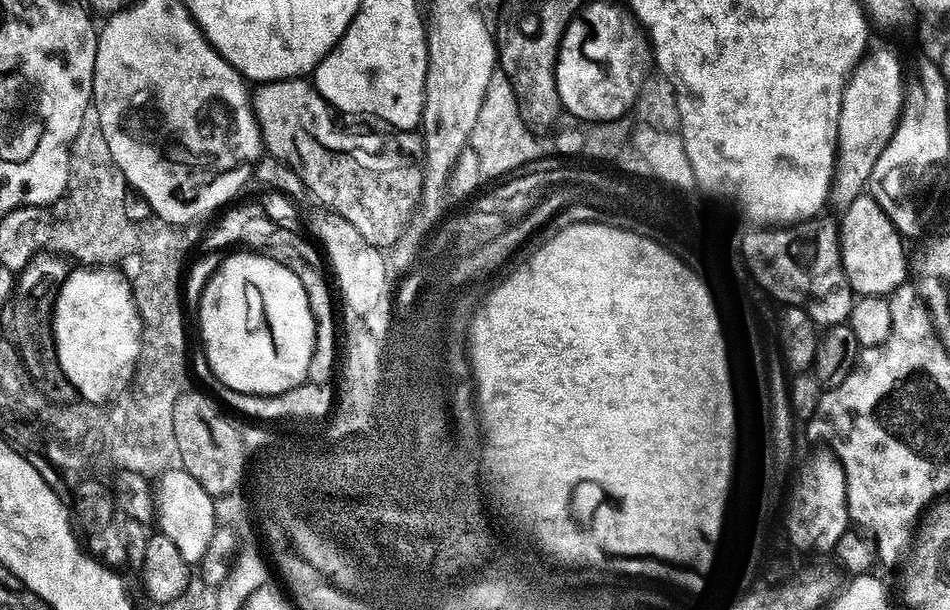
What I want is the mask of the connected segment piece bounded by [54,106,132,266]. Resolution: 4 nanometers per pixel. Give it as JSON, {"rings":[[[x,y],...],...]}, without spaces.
{"rings":[[[89,106],[86,110],[86,113],[84,113],[82,124],[81,126],[79,126],[78,134],[75,135],[69,148],[67,164],[67,190],[65,192],[65,195],[66,206],[69,207],[71,210],[74,210],[74,214],[72,214],[72,220],[70,220],[70,224],[68,224],[70,228],[64,228],[64,232],[62,232],[62,238],[60,238],[60,242],[56,241],[56,246],[54,247],[54,250],[57,254],[63,255],[67,259],[73,260],[79,265],[88,266],[94,260],[115,260],[117,256],[122,256],[122,254],[126,254],[126,252],[128,252],[128,238],[132,236],[132,228],[130,228],[130,225],[125,224],[124,212],[122,212],[122,209],[125,207],[125,198],[128,195],[128,187],[124,178],[118,175],[116,170],[111,166],[109,150],[106,147],[105,138],[102,136],[101,123],[98,122],[98,114],[96,112],[96,109],[91,106]]]}

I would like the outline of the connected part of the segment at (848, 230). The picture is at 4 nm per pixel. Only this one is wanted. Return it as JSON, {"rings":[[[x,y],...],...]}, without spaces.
{"rings":[[[862,194],[850,202],[844,214],[841,235],[841,263],[844,276],[848,279],[853,293],[860,296],[888,298],[897,290],[903,289],[908,276],[908,256],[904,253],[905,237],[890,222],[890,218],[878,206],[870,194]]]}

